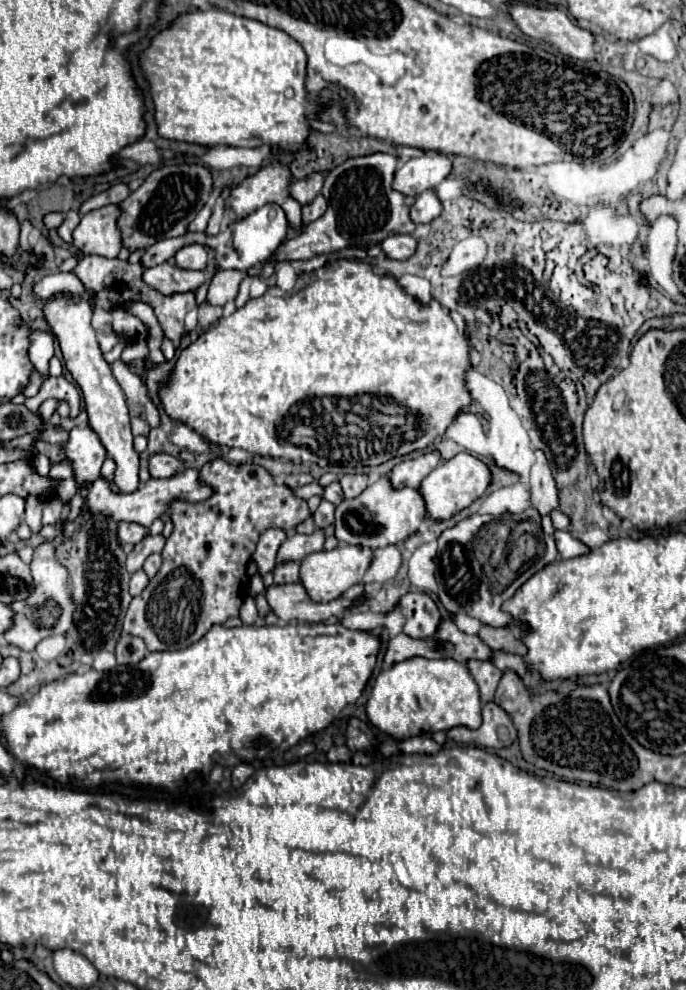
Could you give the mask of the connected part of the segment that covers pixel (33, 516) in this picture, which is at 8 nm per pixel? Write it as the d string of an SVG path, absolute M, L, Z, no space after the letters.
M29 496L25 499L25 521L34 534L42 527L42 501Z

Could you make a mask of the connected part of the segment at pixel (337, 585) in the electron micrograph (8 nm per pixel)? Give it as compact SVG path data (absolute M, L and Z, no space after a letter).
M340 544L330 552L322 550L322 552L310 554L302 560L300 580L314 602L330 602L330 600L340 598L354 584L362 582L368 566L372 562L372 556L374 556L372 550L366 546L348 546L348 544Z

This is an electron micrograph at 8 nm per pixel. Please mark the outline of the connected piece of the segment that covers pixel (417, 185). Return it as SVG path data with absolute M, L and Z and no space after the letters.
M422 154L410 158L394 174L394 190L406 196L418 196L424 190L436 188L452 170L452 160L446 154Z

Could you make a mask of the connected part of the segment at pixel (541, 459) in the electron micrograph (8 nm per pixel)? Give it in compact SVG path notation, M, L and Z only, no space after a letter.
M538 450L536 452L536 462L530 472L530 484L532 484L532 506L542 514L550 514L560 506L558 500L558 486L554 482L554 476L548 468L546 456Z

